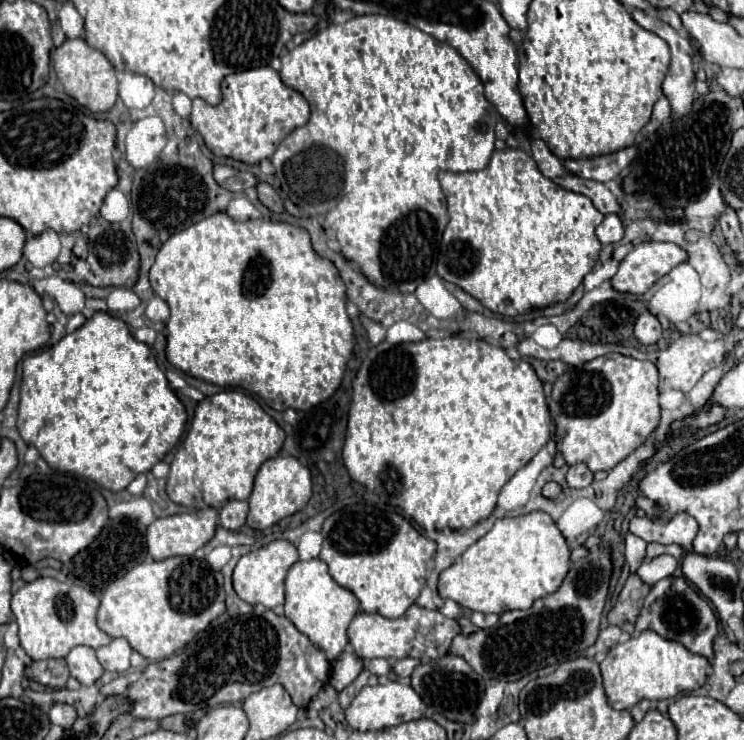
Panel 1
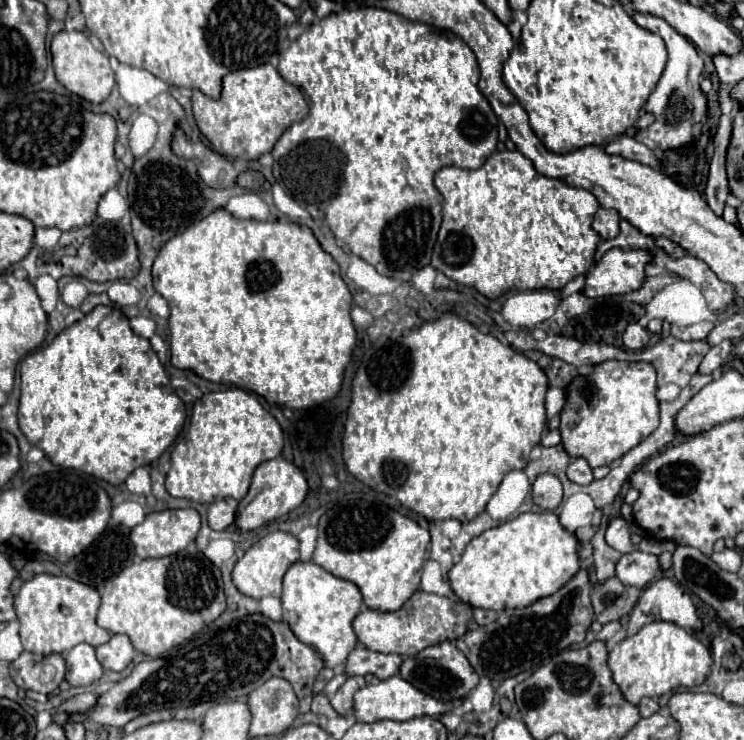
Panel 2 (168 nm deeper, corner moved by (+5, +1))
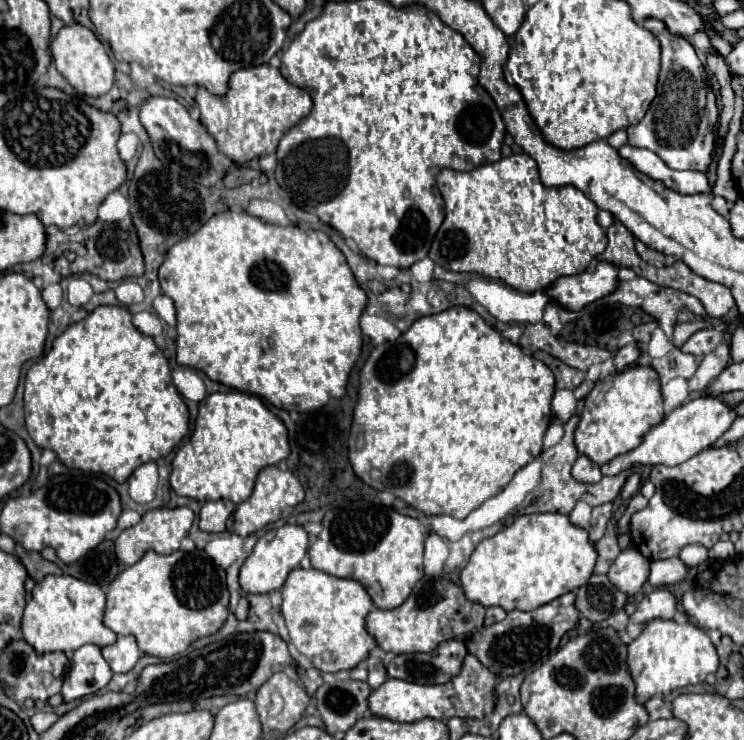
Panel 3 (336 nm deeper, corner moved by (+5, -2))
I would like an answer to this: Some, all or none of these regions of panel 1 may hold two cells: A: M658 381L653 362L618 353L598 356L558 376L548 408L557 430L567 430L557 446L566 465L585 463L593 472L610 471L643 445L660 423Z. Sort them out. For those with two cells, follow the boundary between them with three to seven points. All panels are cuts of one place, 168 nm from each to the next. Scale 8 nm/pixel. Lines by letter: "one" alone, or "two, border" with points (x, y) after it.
A: one

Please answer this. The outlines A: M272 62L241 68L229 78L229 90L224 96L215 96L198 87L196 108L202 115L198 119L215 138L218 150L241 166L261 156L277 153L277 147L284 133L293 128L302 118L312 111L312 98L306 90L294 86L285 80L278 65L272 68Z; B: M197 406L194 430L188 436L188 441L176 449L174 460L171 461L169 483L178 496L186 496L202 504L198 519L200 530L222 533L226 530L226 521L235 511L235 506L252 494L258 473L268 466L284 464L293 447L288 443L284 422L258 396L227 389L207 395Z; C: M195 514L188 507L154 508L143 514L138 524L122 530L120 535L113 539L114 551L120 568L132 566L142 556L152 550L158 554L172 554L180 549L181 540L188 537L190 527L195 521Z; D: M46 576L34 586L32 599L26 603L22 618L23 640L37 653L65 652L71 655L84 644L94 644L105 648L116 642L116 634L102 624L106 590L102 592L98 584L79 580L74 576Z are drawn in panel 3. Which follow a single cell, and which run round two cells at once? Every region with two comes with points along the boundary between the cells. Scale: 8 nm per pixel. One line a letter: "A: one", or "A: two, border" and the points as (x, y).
A: one
B: two, border (202, 504), (208, 500), (224, 498), (230, 499), (236, 505)
C: one
D: one

